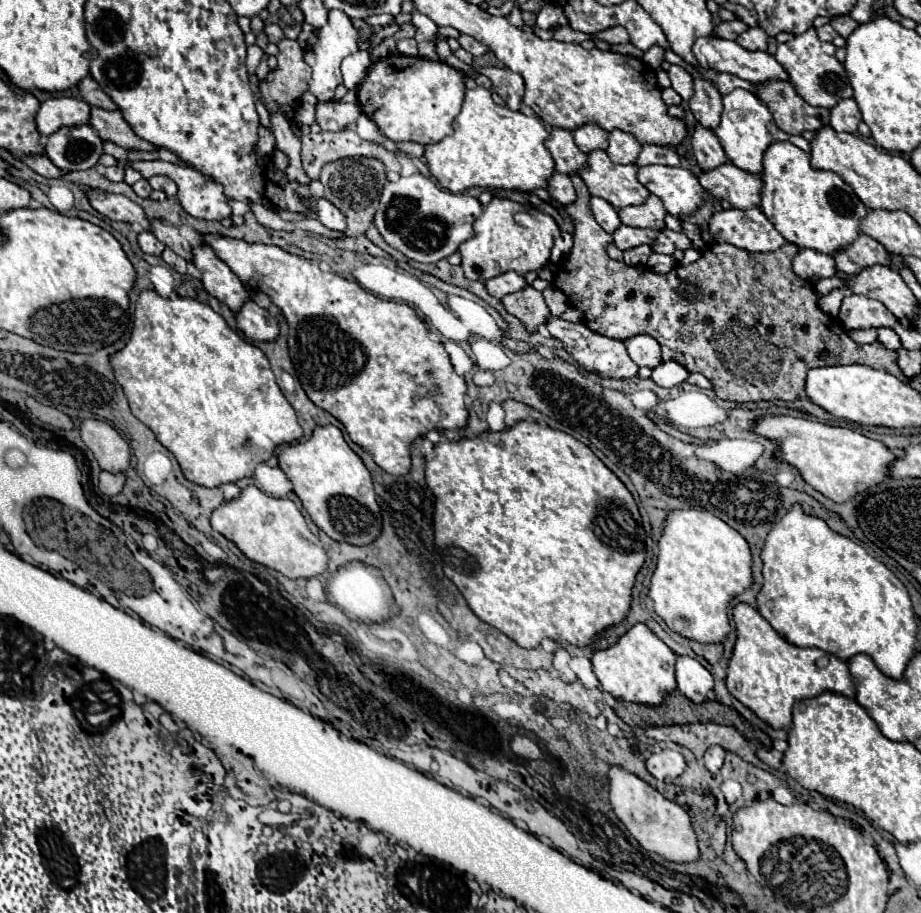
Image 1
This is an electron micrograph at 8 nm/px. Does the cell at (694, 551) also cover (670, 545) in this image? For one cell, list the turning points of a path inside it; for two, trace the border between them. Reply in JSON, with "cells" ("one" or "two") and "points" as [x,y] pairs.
{"cells":"one","points":[[682,546]]}

